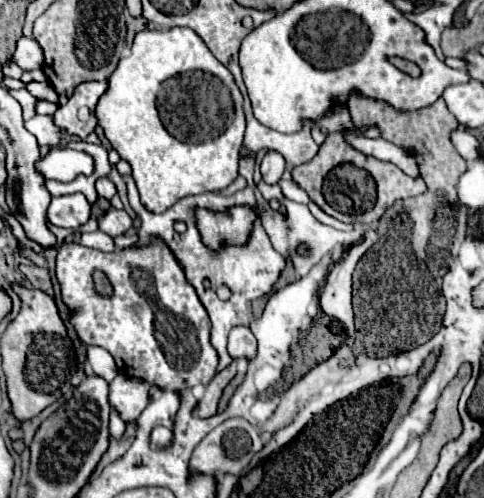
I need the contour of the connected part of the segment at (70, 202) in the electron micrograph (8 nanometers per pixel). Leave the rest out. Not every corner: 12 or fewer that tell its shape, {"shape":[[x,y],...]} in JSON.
{"shape":[[84,194],[52,198],[48,222],[78,228],[90,218]]}

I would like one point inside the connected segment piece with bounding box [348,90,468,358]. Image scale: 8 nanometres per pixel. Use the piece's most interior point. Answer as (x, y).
(399, 306)

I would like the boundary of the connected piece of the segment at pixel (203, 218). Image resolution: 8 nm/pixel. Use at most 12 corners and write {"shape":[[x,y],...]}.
{"shape":[[246,206],[228,212],[196,210],[212,250],[244,244],[256,216]]}

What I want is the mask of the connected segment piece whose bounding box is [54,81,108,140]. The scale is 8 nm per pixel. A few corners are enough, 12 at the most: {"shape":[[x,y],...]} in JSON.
{"shape":[[107,81],[76,86],[56,110],[56,126],[84,140],[98,124],[94,106]]}

